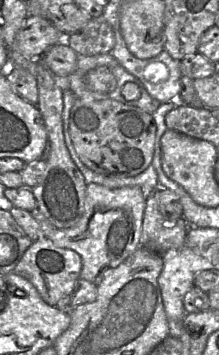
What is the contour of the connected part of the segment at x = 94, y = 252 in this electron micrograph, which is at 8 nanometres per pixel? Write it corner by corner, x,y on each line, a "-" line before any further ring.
90,183
87,184
84,210
78,222
70,228
56,228
48,239
78,253
82,260
80,278
98,285
107,272
141,246
144,210
145,198
139,187
108,188

